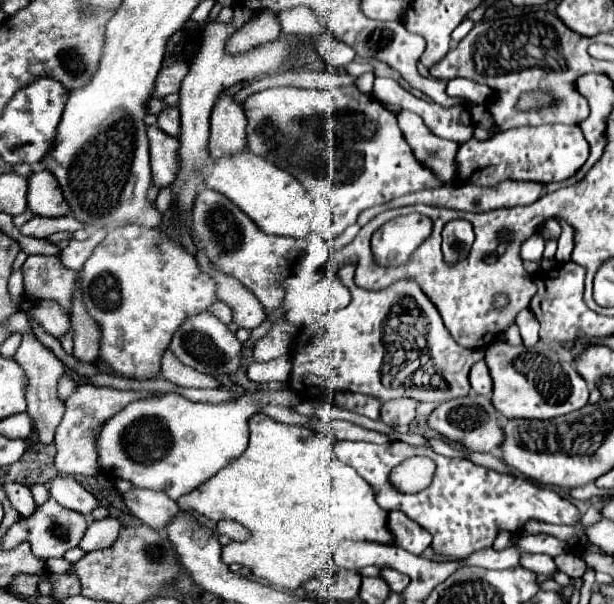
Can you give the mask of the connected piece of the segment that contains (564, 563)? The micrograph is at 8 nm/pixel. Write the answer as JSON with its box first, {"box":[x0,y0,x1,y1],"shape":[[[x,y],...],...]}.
{"box":[554,551,586,577],"shape":[[[566,551],[564,555],[560,555],[560,557],[556,557],[554,559],[556,561],[556,567],[560,569],[560,571],[564,571],[566,575],[570,575],[570,577],[582,577],[584,575],[584,571],[586,571],[586,565],[584,565],[584,561],[580,561],[576,555],[572,555],[570,551]]]}

